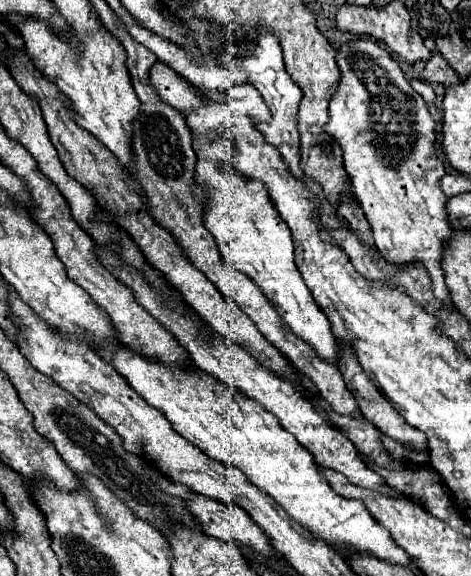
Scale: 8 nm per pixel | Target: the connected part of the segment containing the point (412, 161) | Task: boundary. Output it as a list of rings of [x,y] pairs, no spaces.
[[[359,38],[343,44],[337,50],[337,64],[341,68],[341,80],[337,92],[329,100],[329,122],[325,124],[325,130],[343,148],[345,170],[351,176],[353,194],[359,200],[367,222],[371,224],[375,248],[389,264],[395,266],[421,262],[429,272],[435,298],[447,308],[455,310],[441,268],[445,242],[453,236],[453,228],[449,226],[445,214],[447,196],[439,190],[439,178],[445,174],[445,166],[435,156],[435,122],[427,110],[427,104],[411,88],[391,54],[373,40]]]

